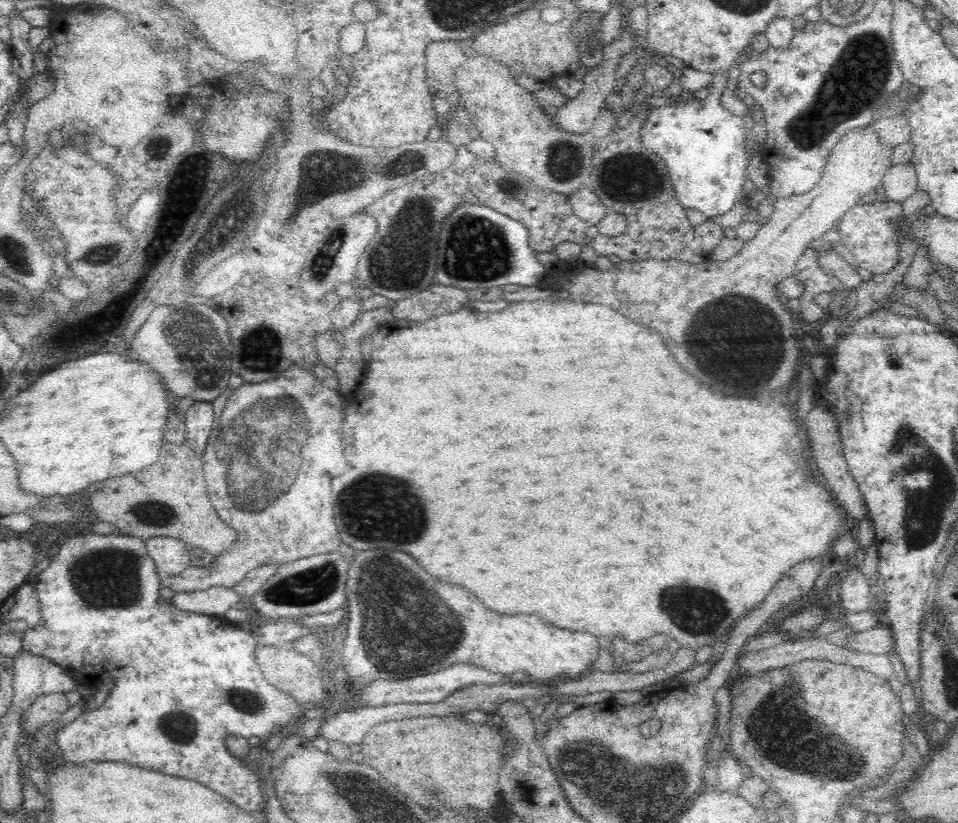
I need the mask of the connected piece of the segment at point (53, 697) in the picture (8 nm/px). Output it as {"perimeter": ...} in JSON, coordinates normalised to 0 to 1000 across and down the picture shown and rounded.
{"perimeter":[[[55,841],[42,844],[25,870],[23,870],[23,887],[27,893],[37,892],[50,877],[58,877],[71,863],[71,846],[66,841]]]}

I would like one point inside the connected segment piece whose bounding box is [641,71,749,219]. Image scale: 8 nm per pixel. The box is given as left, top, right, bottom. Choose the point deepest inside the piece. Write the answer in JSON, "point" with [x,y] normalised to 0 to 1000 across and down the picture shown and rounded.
{"point":[734,177]}

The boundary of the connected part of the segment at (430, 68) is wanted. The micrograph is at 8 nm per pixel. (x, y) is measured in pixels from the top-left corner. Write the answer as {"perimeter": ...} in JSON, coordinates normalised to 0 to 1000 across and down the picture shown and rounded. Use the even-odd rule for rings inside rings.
{"perimeter":[[[453,50],[444,61],[445,100],[448,111],[455,117],[474,109],[474,97],[477,84],[486,75],[486,66],[478,50]]]}

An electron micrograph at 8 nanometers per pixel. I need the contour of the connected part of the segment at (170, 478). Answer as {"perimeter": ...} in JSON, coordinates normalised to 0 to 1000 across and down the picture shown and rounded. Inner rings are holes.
{"perimeter":[[[171,537],[167,559],[159,569],[109,583],[106,593],[94,603],[94,620],[103,633],[119,637],[129,650],[150,656],[173,651],[228,678],[244,663],[248,648],[225,625],[217,605],[211,564],[200,544]]]}

